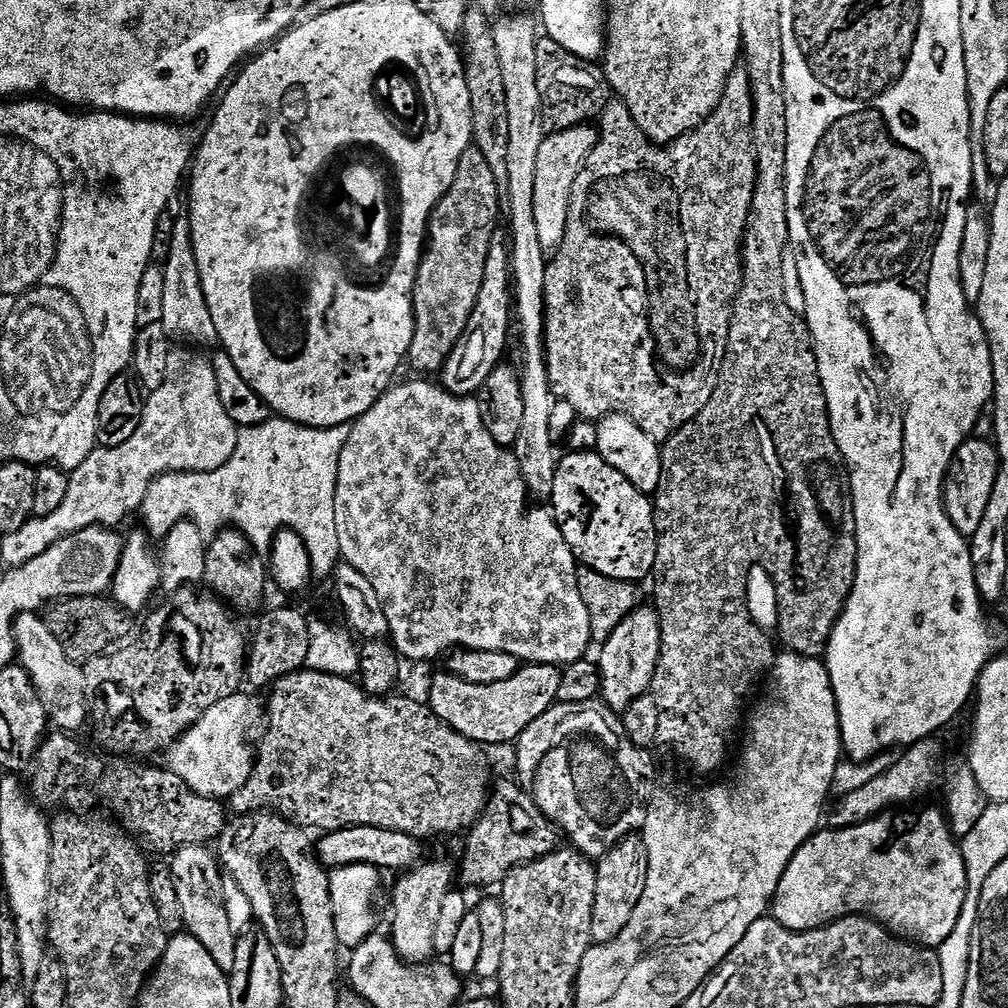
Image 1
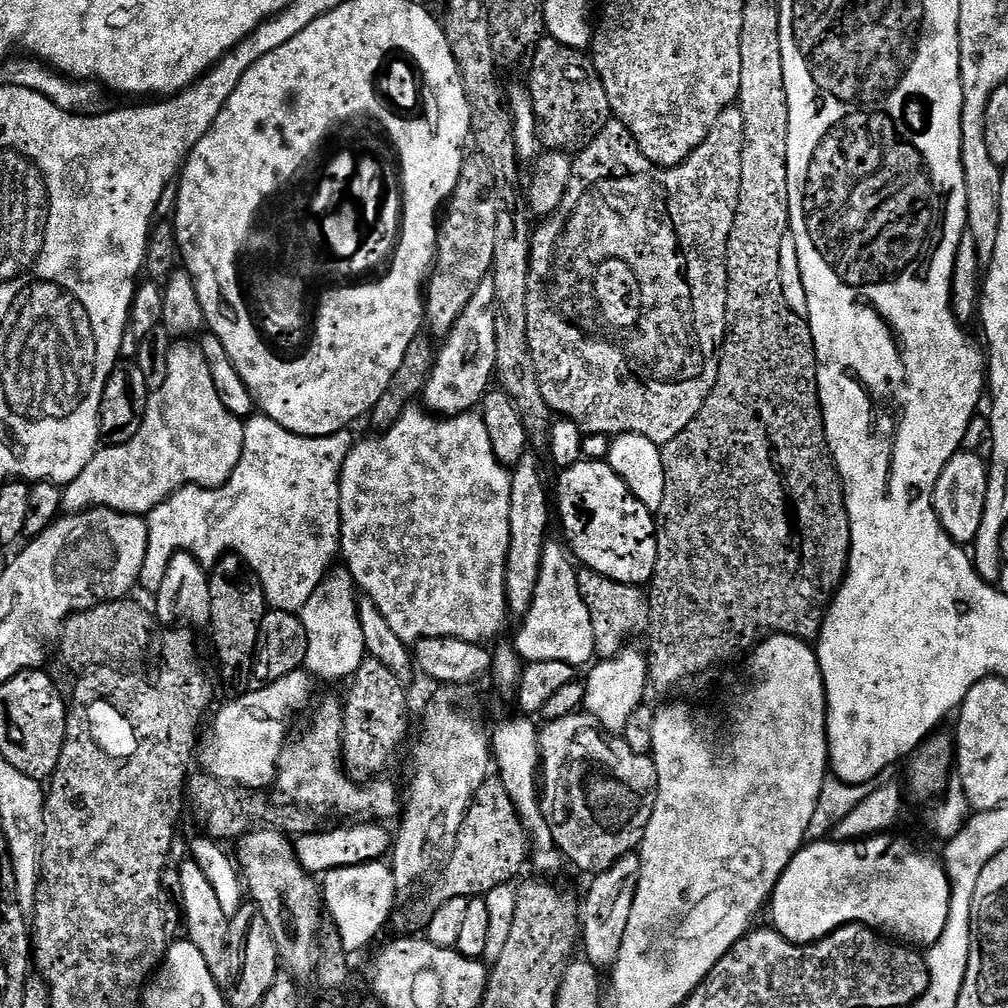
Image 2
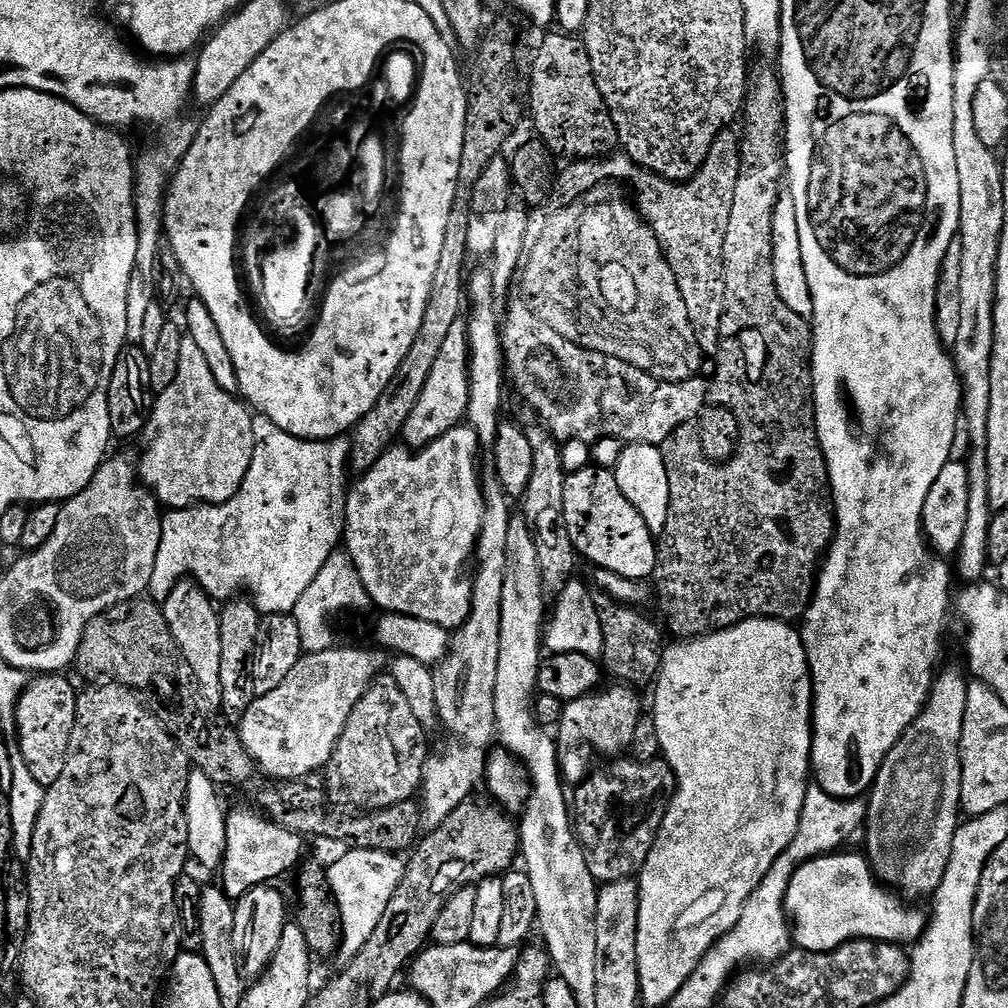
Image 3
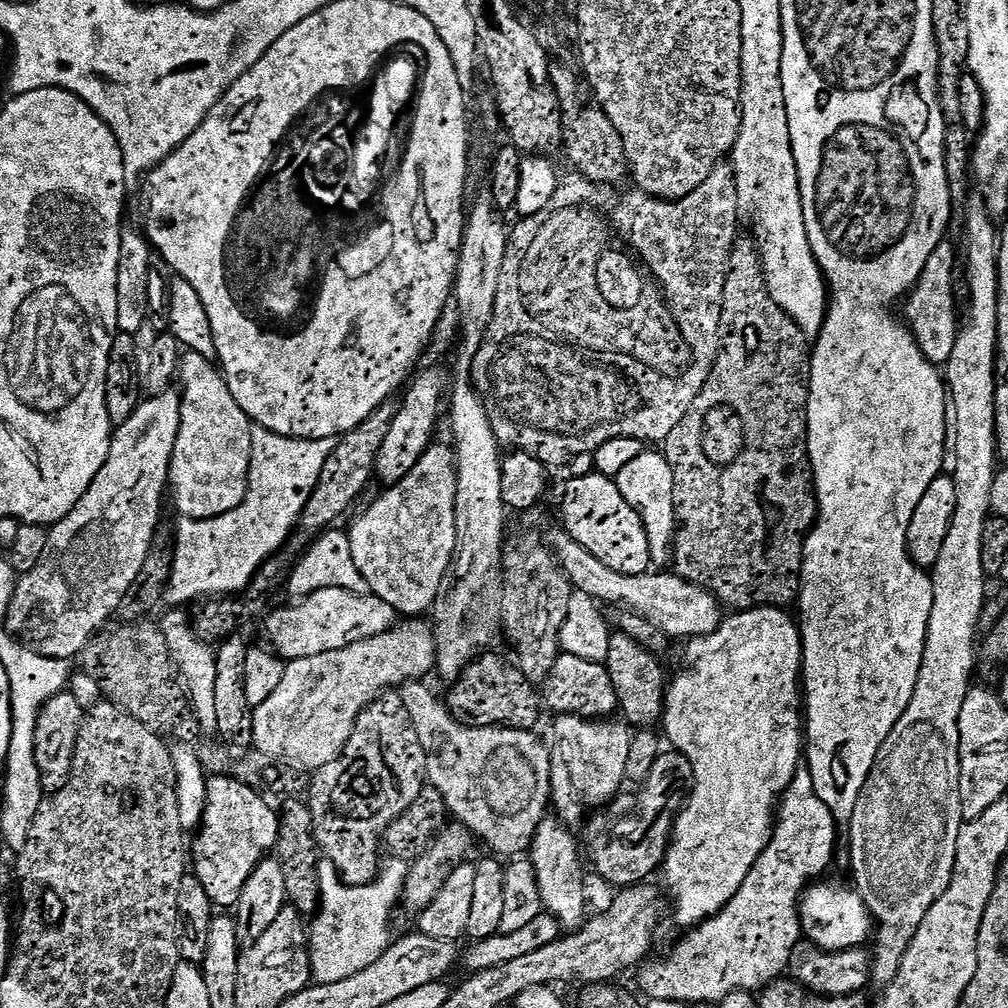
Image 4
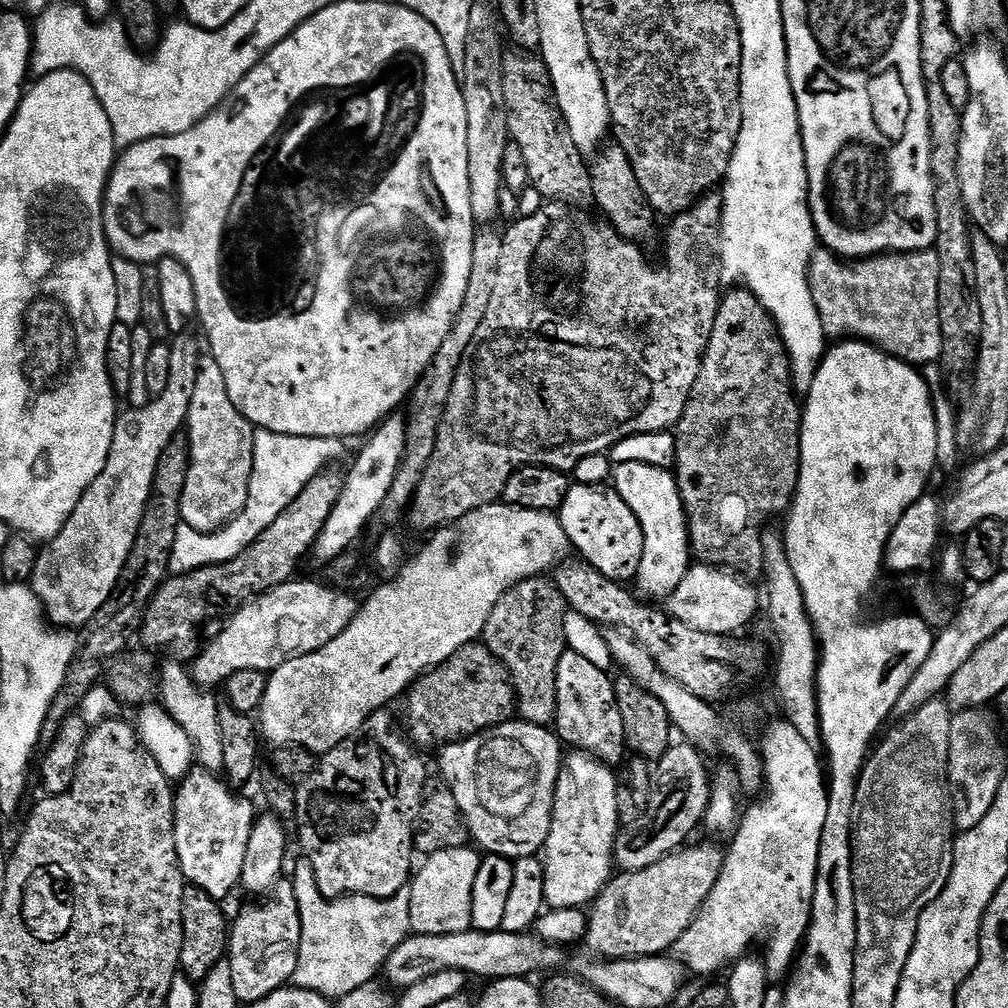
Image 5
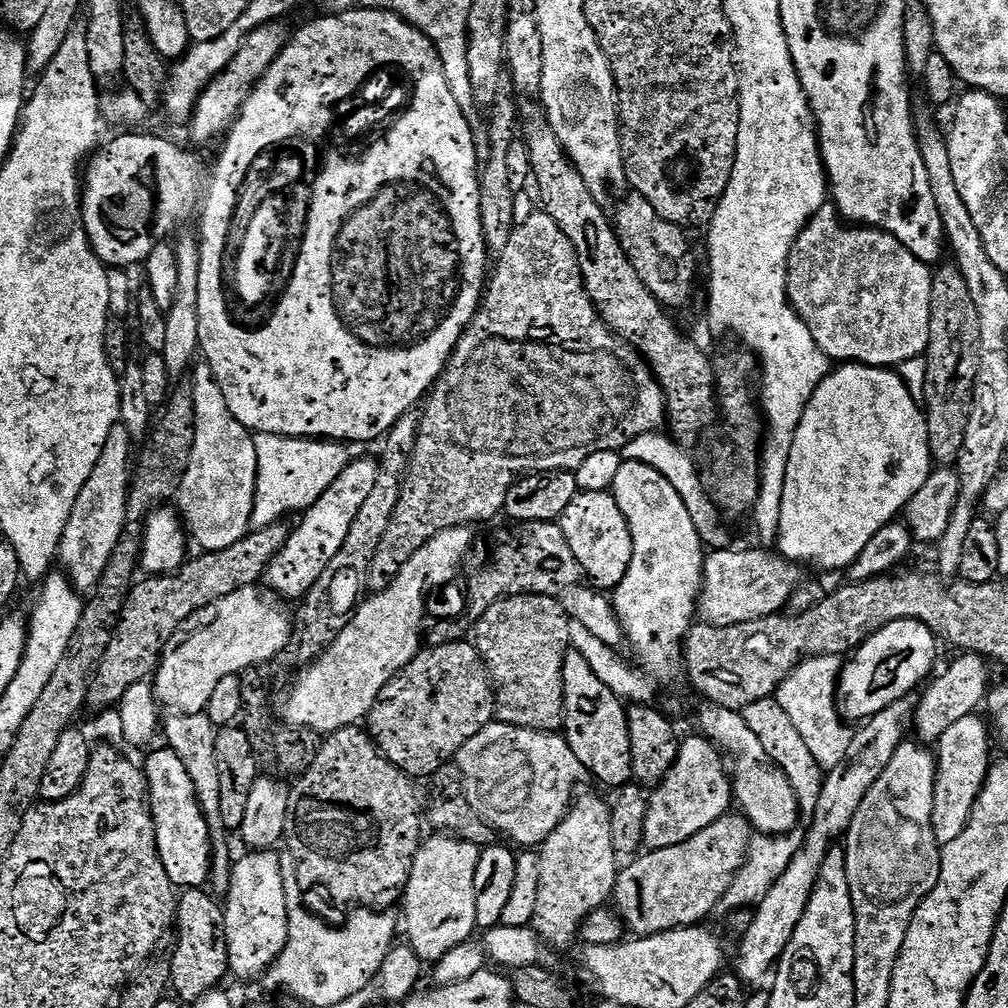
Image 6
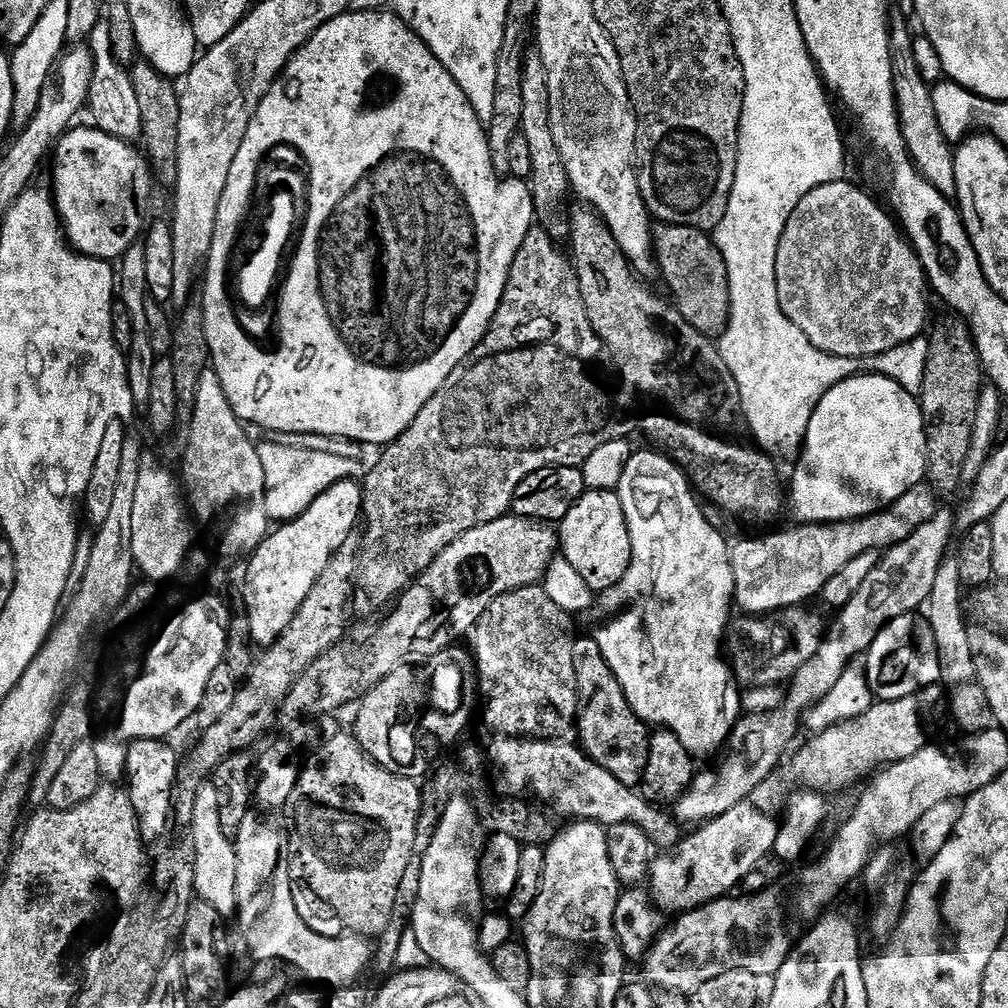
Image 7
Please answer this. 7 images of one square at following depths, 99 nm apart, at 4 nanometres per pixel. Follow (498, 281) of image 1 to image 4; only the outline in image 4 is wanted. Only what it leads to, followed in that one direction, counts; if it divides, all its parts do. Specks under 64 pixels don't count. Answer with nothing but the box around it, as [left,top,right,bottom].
[374,368,446,486]

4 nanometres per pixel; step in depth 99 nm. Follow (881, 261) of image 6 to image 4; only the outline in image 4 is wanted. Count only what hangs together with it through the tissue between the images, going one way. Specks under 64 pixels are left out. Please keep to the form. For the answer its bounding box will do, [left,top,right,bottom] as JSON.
[905,240,960,366]

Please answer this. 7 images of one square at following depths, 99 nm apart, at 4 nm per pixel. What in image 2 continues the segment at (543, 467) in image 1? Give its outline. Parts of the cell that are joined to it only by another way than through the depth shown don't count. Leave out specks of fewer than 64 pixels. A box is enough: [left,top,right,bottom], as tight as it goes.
[507,451,552,614]

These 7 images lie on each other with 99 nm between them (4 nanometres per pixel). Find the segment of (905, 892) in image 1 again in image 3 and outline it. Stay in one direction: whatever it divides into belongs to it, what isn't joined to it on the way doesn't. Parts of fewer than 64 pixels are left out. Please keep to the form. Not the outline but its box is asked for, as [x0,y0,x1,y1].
[786,854,896,952]

